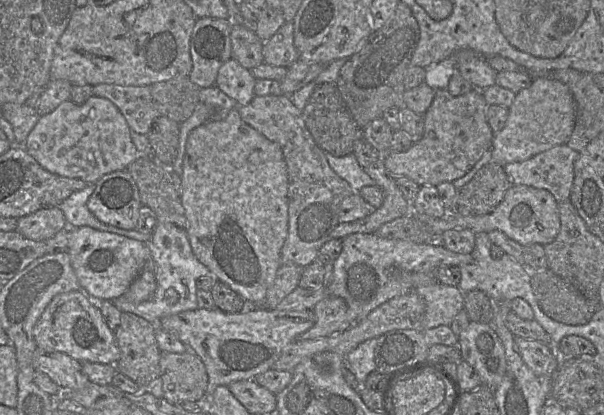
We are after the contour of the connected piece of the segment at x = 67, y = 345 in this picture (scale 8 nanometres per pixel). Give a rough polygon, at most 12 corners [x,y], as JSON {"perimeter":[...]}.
{"perimeter":[[82,290],[56,294],[36,322],[38,347],[115,365],[114,330]]}

